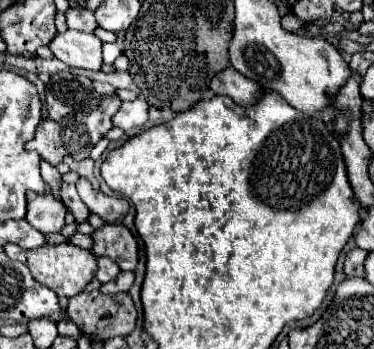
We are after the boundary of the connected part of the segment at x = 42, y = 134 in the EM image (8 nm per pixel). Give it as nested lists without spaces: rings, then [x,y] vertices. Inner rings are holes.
[[[104,95],[100,105],[94,111],[88,113],[74,113],[68,117],[62,117],[60,121],[52,121],[52,119],[42,119],[36,135],[32,141],[26,143],[26,149],[38,151],[42,159],[46,159],[50,165],[58,165],[66,155],[70,155],[74,161],[82,161],[90,155],[90,149],[104,137],[104,133],[108,129],[112,129],[112,115],[120,109],[122,101],[118,99],[118,95]]]

